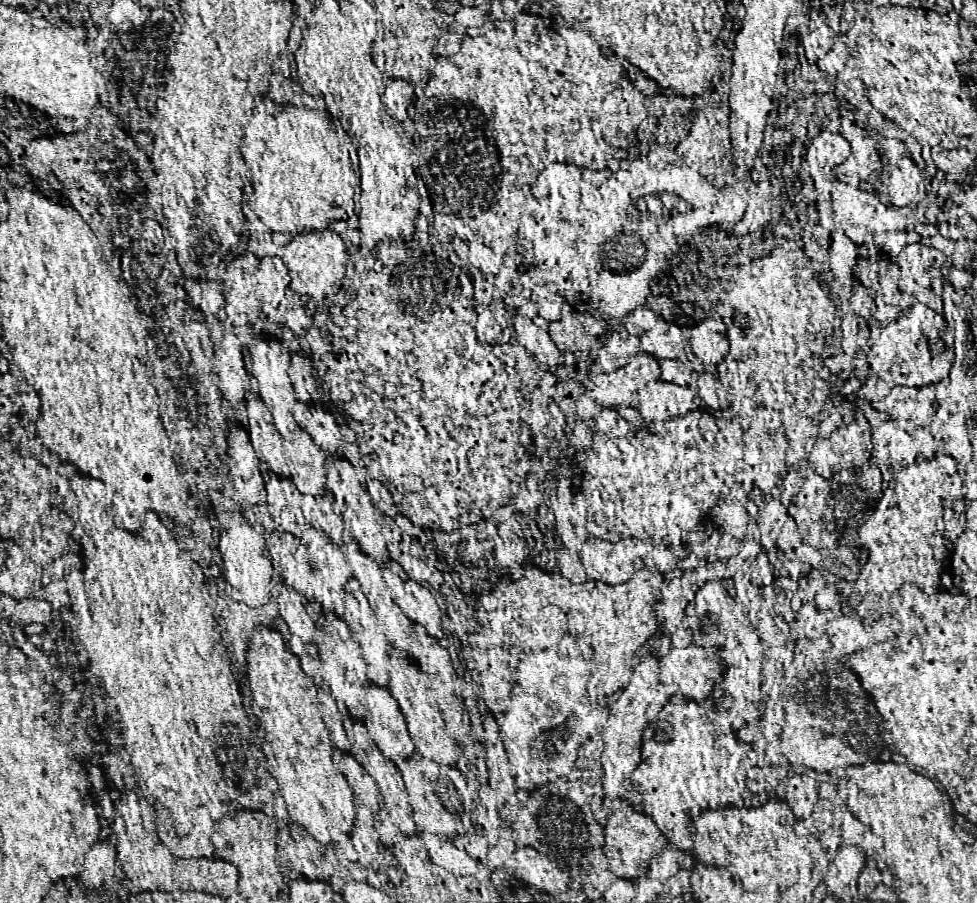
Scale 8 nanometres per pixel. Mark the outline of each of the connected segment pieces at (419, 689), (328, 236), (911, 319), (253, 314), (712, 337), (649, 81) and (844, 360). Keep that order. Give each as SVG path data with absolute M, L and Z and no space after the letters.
M392 653L392 669L390 669L390 679L388 679L386 691L398 703L398 707L406 719L408 733L416 745L416 753L420 757L426 757L436 763L454 763L458 757L458 751L450 743L450 735L446 731L444 719L436 705L436 697L432 693L430 681L428 681L426 673L418 667L418 663L412 661L406 653Z
M316 229L296 235L288 247L284 247L282 261L288 265L292 283L290 289L296 297L308 297L314 301L322 301L326 297L336 295L344 283L346 271L346 245L342 237L330 229Z
M924 303L912 305L906 315L898 317L896 321L888 323L882 329L880 337L874 341L872 351L870 351L870 361L884 365L890 371L894 381L878 381L876 389L866 389L862 397L868 401L872 401L874 397L882 399L888 395L888 389L892 383L924 387L934 379L942 379L956 361L952 343L954 343L954 331L940 313L928 309Z
M254 253L238 255L226 269L224 277L224 307L232 327L256 323L262 317L262 301L256 287L260 259Z
M710 315L690 329L690 347L694 355L708 365L718 365L728 355L726 323L720 315Z
M628 65L626 73L634 81L634 85L644 93L644 97L652 97L656 93L656 89L658 89L656 79L652 79L650 75L646 75L642 69L638 69L636 65Z
M830 355L826 359L826 367L830 369L832 375L838 375L842 379L850 379L852 373L854 373L854 359L850 355Z

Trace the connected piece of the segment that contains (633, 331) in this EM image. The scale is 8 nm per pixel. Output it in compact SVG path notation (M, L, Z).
M640 307L624 317L624 329L628 335L642 337L654 325L654 321L656 321L656 315L650 309Z

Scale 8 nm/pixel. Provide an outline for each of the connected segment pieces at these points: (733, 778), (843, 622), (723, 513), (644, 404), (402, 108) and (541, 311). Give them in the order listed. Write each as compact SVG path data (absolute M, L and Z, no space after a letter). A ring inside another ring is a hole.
M680 693L670 697L664 707L654 713L644 729L644 753L642 753L642 763L632 769L630 779L638 793L642 795L644 801L644 811L656 821L658 829L674 841L680 849L690 849L692 847L692 835L690 829L696 821L706 811L726 807L730 803L740 803L742 791L744 791L746 769L756 765L756 751L746 745L744 741L736 739L734 735L718 735L710 721L706 711L696 699L688 699Z
M838 613L824 625L824 633L830 641L828 657L842 657L870 645L870 635L864 623L856 615Z
M724 501L724 503L716 505L710 513L712 513L712 519L720 525L720 529L724 529L732 537L736 537L736 543L742 543L746 539L750 519L748 519L746 509L740 503Z
M656 381L640 391L638 411L642 419L650 425L664 423L668 419L680 417L690 411L692 391L668 381Z
M392 75L386 83L382 103L386 105L388 113L392 113L392 117L402 121L406 111L408 111L408 101L410 101L412 93L414 93L414 87L410 81L404 81L402 77Z
M548 303L548 305L540 305L538 307L538 315L542 319L546 319L548 323L550 321L556 321L558 319L558 313L560 313L560 305L558 303Z

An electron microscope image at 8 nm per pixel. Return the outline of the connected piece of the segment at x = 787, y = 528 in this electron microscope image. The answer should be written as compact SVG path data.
M786 517L782 531L778 535L778 545L792 545L792 549L798 549L802 545L802 535L792 517Z

